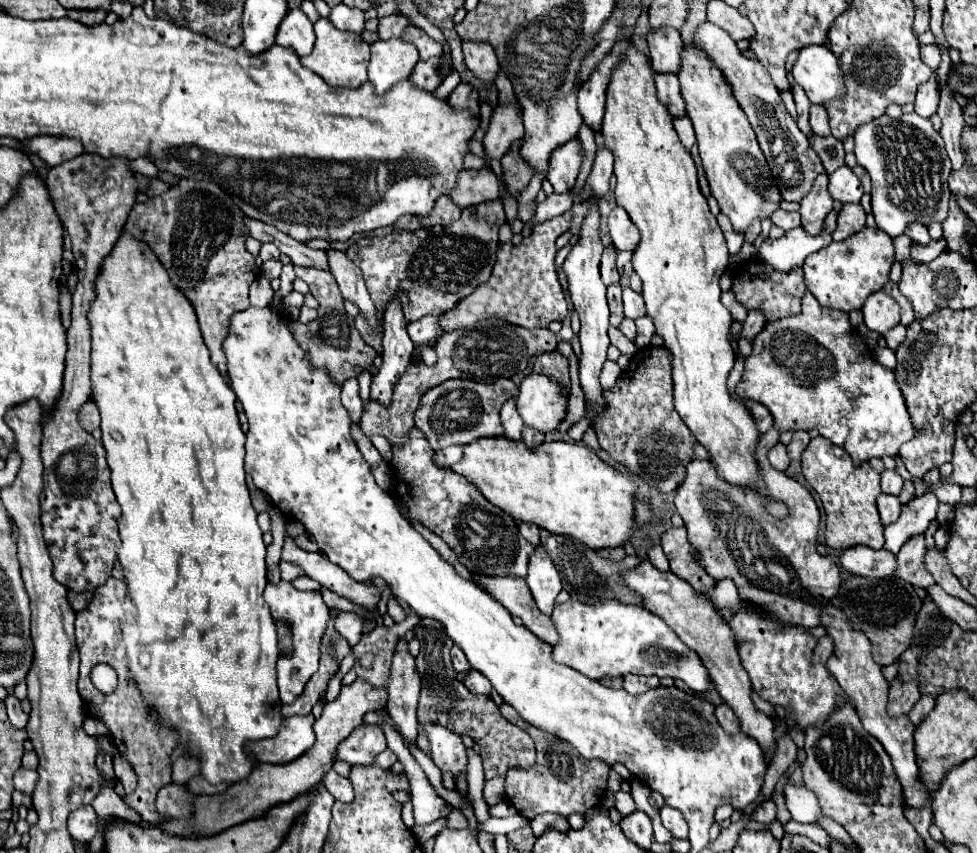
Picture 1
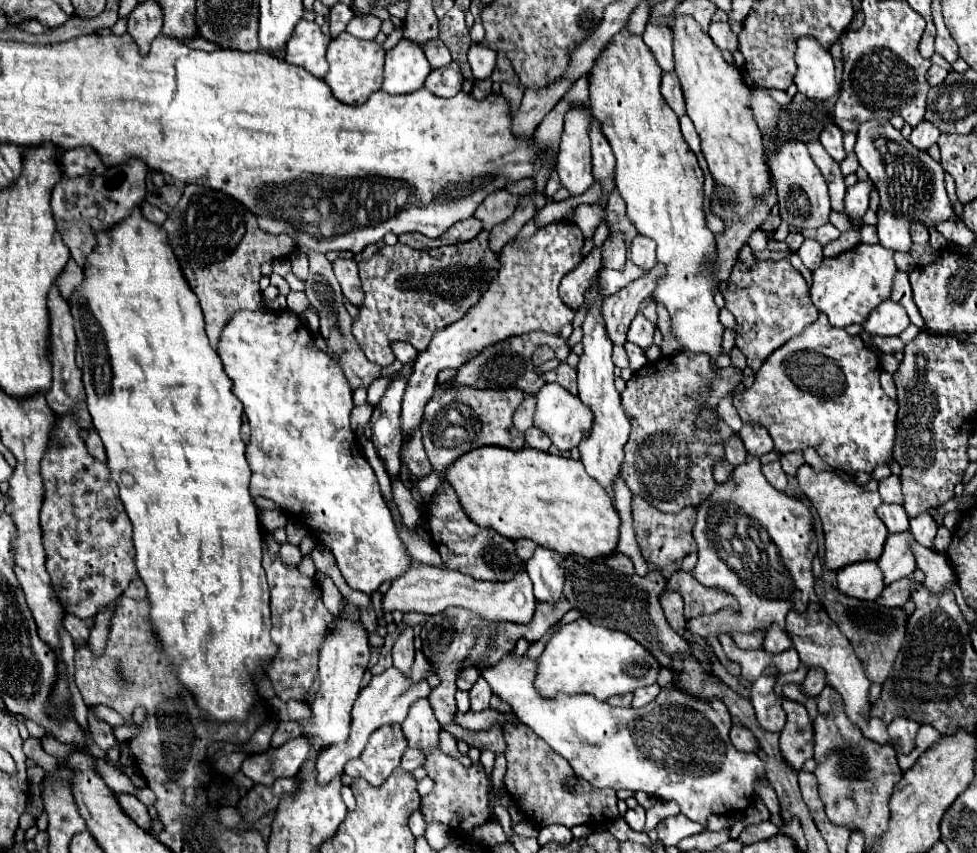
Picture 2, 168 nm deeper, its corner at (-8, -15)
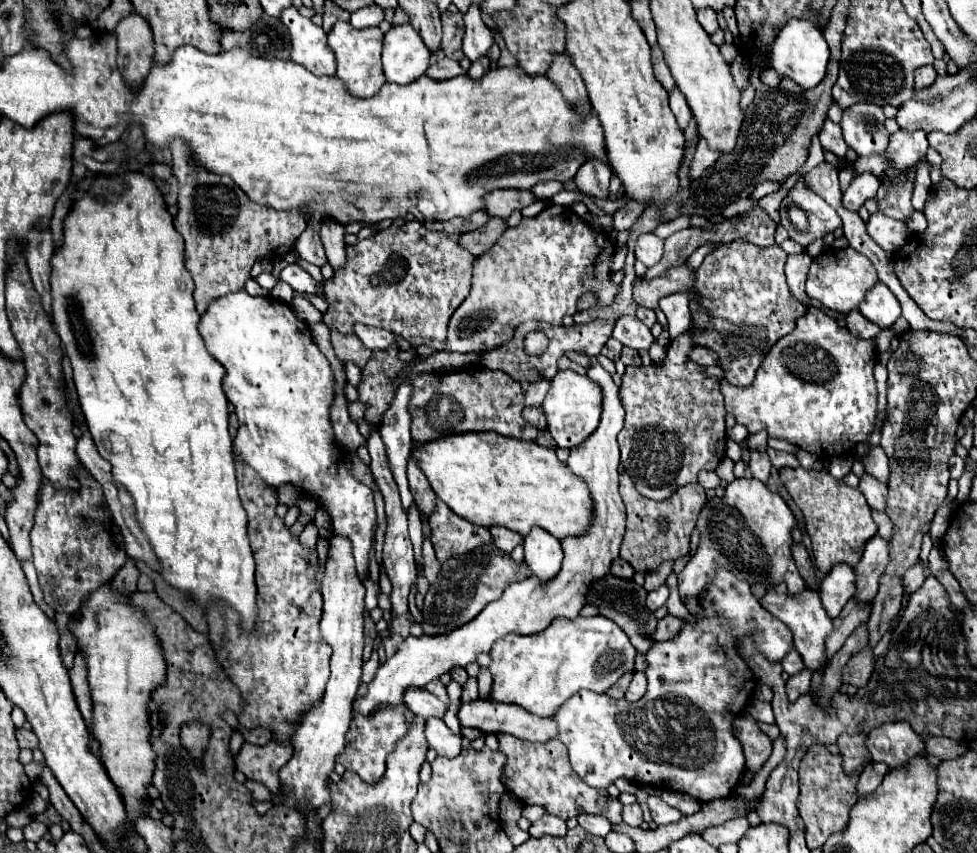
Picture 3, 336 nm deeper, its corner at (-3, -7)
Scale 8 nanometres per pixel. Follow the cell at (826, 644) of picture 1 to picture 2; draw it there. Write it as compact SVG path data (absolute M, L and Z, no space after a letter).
M809 669L805 681L801 683L801 693L805 697L817 697L825 687L825 675L819 669Z

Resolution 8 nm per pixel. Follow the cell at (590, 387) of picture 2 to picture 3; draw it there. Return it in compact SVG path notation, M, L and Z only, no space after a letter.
M594 363L588 367L586 373L598 387L602 389L602 417L598 429L582 441L582 445L574 447L568 457L568 467L586 481L592 499L594 499L594 523L582 537L566 537L562 541L564 549L564 561L560 573L548 581L540 583L532 577L512 583L506 587L500 599L494 603L488 603L474 621L466 623L466 627L458 627L446 635L434 635L434 637L412 637L408 635L394 657L386 659L380 667L376 677L366 685L366 695L354 697L352 713L354 715L370 715L380 705L398 705L404 703L404 693L410 687L422 689L430 681L438 679L440 675L448 673L452 667L466 667L468 663L474 663L478 655L490 653L492 645L510 633L518 635L532 635L544 631L556 617L574 619L578 611L584 607L588 585L594 579L604 577L610 571L612 559L618 557L622 537L624 537L624 503L618 495L618 465L620 465L620 451L616 435L624 425L624 407L620 399L620 389L612 381L610 373L600 365Z

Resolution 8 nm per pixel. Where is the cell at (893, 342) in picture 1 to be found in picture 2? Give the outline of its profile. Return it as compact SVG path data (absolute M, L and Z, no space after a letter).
M871 335L871 343L881 353L897 353L897 351L903 351L903 347L905 347L899 337L879 337L879 335Z

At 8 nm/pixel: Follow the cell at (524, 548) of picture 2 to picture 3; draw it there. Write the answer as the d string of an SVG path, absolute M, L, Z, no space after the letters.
M492 527L490 533L492 533L494 545L496 545L498 549L502 549L504 553L510 553L516 545L520 545L520 543L524 541L522 535L518 535L516 531L510 531L510 529L506 529L506 527Z

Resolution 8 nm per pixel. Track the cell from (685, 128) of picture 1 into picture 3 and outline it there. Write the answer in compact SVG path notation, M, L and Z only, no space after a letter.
M678 89L670 91L670 109L672 109L674 117L678 119L680 129L686 129L688 127L688 121L692 119L692 113L690 113L690 107L688 107L684 95Z

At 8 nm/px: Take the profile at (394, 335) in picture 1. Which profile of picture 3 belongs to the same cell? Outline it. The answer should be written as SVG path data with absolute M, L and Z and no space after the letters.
M372 425L370 437L368 437L368 451L370 451L370 457L372 457L370 471L372 471L374 481L376 481L378 489L384 495L384 501L386 501L388 529L386 529L386 541L384 541L384 567L386 567L386 573L388 573L388 577L392 581L392 587L394 587L392 589L392 595L390 595L390 601L392 601L392 617L398 619L398 617L410 613L410 609L408 609L408 595L410 595L412 583L416 581L418 573L416 573L412 543L410 543L410 537L408 537L406 511L404 511L404 507L400 503L400 495L398 495L398 487L394 483L394 477L390 475L390 465L386 463L386 447L382 447L382 437L378 435L378 425Z

